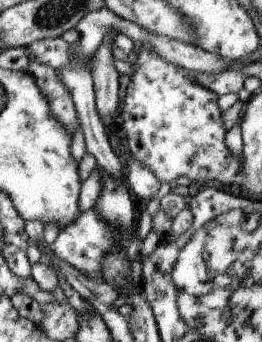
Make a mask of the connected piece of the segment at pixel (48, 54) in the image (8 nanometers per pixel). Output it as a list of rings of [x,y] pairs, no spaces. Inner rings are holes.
[[[60,37],[42,39],[41,42],[29,43],[24,48],[30,61],[40,61],[42,65],[54,69],[66,66],[71,57],[68,44]]]

